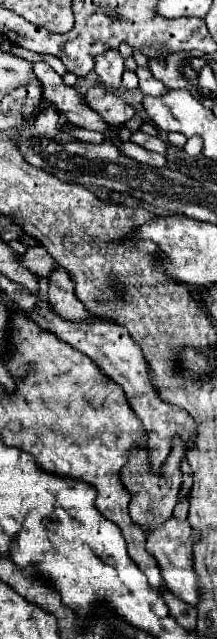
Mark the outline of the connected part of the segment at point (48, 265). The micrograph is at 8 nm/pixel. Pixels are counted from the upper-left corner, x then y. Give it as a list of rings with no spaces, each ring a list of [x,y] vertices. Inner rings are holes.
[[[34,247],[34,249],[28,249],[22,257],[22,263],[32,271],[36,273],[38,277],[48,277],[52,271],[54,271],[54,259],[48,255],[48,251],[44,247]]]

